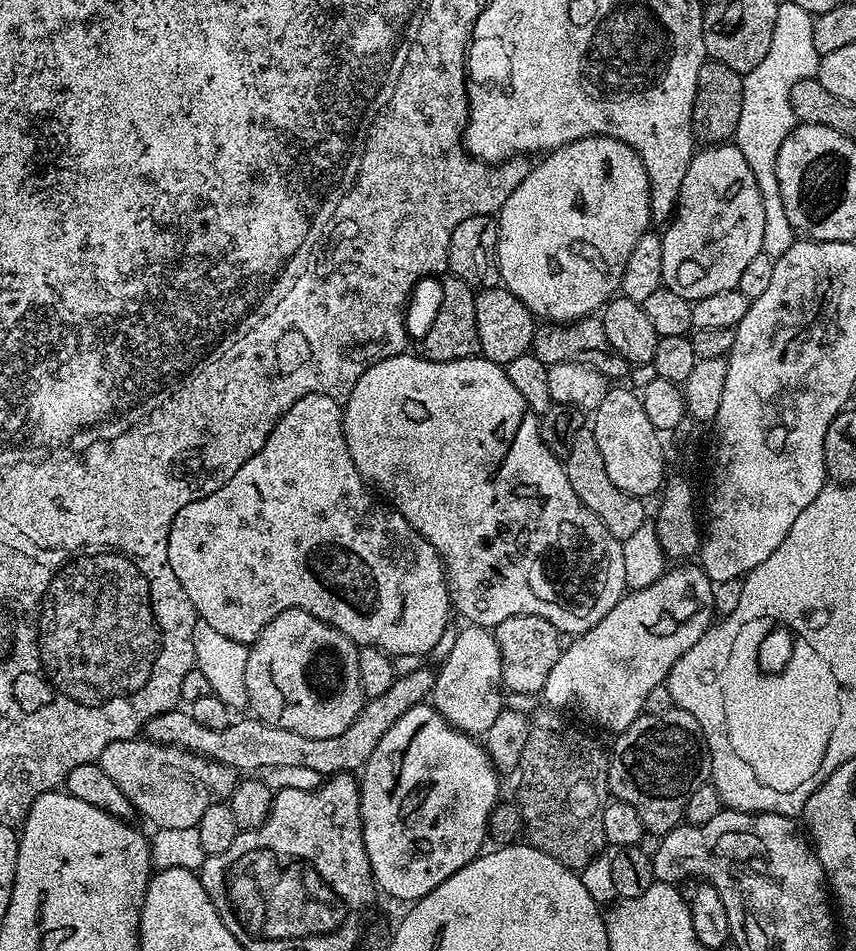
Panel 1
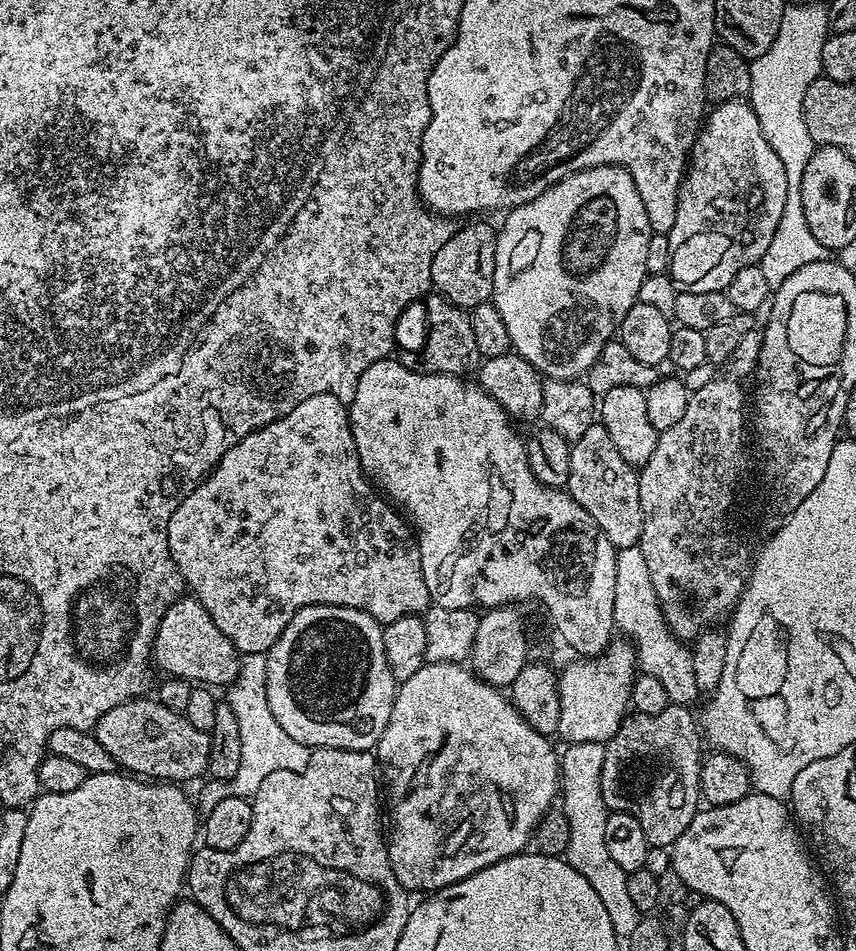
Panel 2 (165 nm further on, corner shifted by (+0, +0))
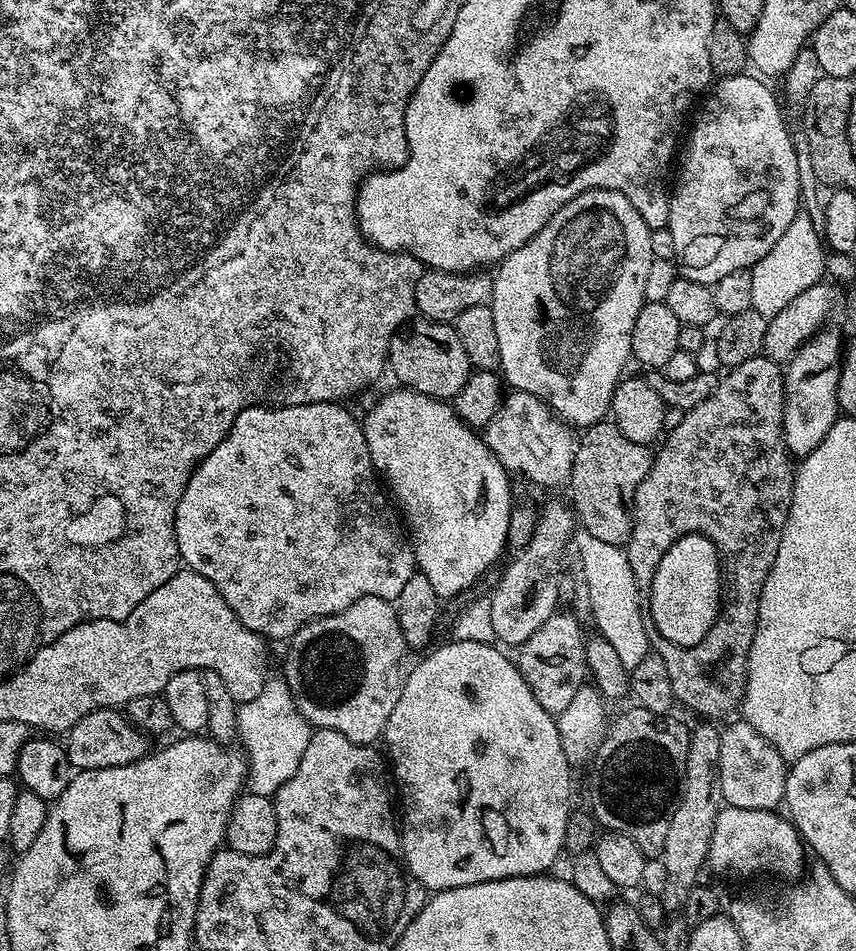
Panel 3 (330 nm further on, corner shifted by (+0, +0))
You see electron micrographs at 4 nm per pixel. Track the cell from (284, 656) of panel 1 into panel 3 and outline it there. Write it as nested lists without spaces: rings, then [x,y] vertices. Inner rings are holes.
[[[373,596],[358,598],[358,602],[346,610],[311,620],[299,628],[287,641],[286,648],[288,653],[284,656],[282,679],[289,686],[297,710],[311,727],[338,730],[338,734],[350,738],[350,742],[375,745],[383,737],[386,722],[394,706],[398,706],[398,698],[402,698],[406,678],[414,664],[414,660],[408,657],[410,649],[402,638],[393,601]]]

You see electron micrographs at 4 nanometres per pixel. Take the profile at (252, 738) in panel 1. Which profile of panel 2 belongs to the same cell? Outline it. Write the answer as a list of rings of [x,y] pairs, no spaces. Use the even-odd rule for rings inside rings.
[[[155,698],[127,700],[122,706],[114,706],[114,710],[106,710],[98,718],[94,734],[117,766],[140,778],[185,782],[195,776],[203,777],[208,771],[211,735],[190,726],[183,712],[166,710]]]

